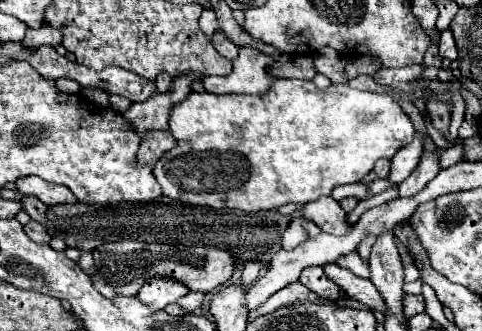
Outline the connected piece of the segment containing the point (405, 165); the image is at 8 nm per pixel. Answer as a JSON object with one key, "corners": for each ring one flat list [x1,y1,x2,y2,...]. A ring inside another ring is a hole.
{"corners":[[416,133,414,143,408,143,406,147,402,147,402,151,396,151,396,155,392,159,388,181,394,185,402,183,416,169,422,149,424,149,424,137,422,137,422,133]]}

